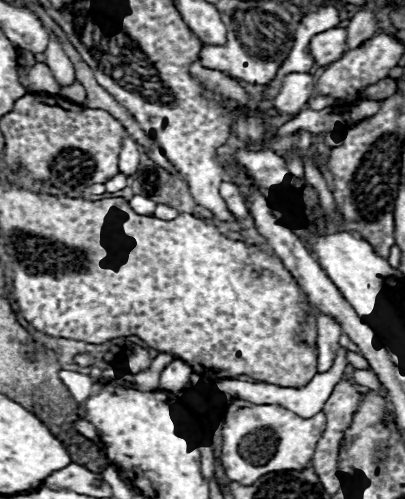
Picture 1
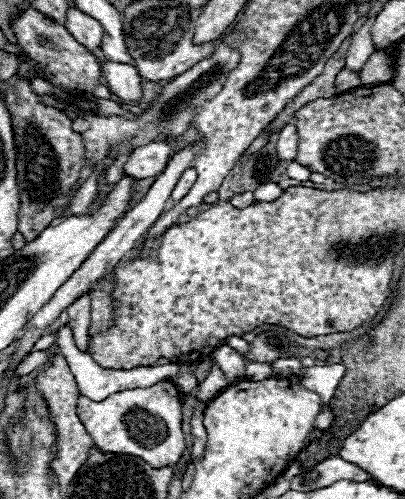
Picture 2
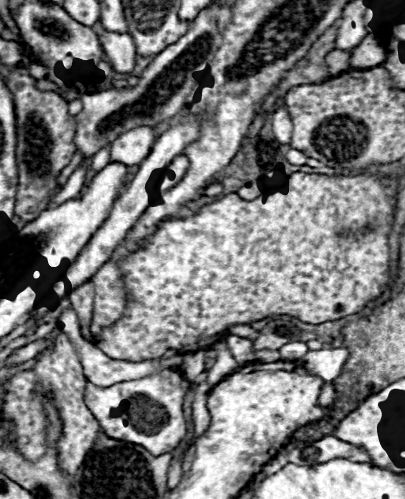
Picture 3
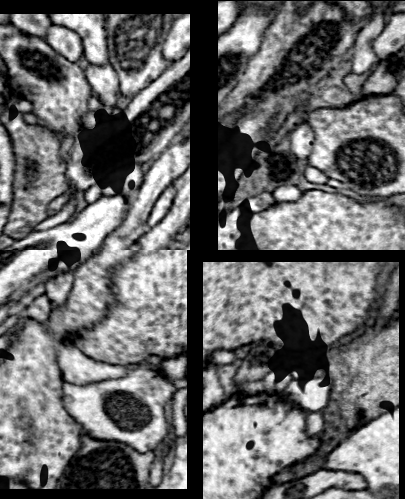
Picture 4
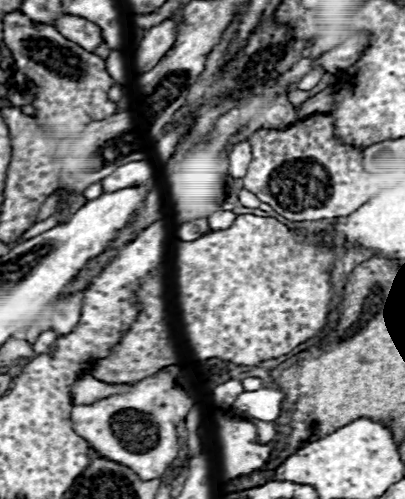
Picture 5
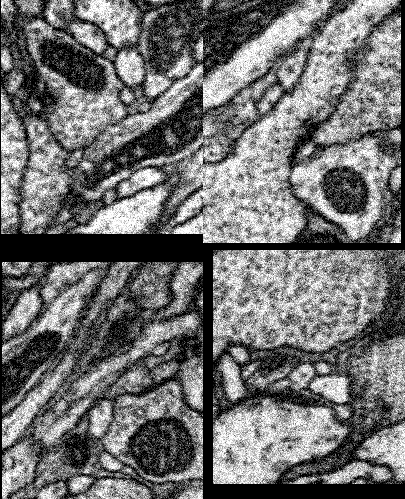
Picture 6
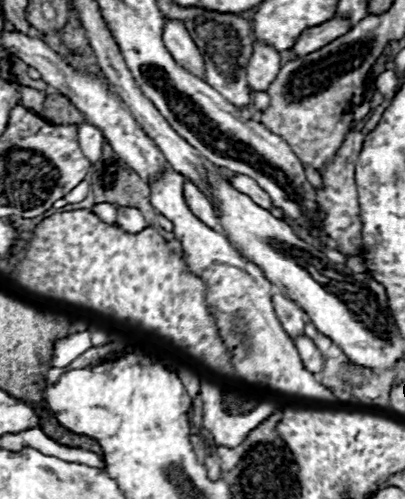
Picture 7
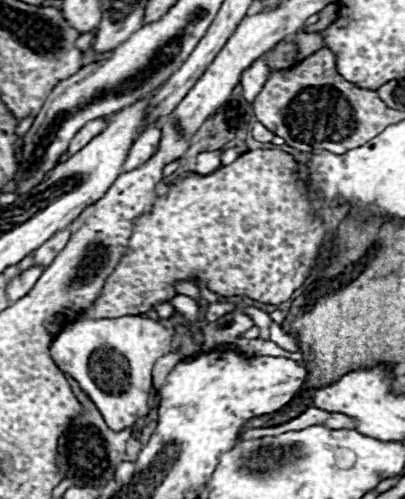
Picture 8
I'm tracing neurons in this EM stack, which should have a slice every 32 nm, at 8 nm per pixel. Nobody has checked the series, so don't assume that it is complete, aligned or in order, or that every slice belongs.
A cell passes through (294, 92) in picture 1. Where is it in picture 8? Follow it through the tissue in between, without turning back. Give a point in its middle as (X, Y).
(81, 3)

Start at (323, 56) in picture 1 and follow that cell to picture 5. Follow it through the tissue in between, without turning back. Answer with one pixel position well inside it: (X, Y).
(75, 28)

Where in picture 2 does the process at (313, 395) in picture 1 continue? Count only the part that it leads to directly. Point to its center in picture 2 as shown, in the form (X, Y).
(96, 382)

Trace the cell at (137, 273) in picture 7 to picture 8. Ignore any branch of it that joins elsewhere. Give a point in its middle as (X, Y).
(254, 231)

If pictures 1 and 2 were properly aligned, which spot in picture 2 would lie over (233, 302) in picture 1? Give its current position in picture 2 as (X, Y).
(173, 286)

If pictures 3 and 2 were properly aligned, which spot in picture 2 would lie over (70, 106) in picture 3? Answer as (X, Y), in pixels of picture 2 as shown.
(73, 125)

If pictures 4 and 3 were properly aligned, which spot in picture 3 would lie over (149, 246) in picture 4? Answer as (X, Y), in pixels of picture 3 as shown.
(157, 212)

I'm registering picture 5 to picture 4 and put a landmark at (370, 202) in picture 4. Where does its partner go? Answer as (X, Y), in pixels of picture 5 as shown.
(299, 226)

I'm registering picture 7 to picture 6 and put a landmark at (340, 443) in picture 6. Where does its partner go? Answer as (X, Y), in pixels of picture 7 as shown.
(53, 412)

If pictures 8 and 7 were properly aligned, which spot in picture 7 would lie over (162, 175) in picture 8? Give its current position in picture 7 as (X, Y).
(174, 232)

